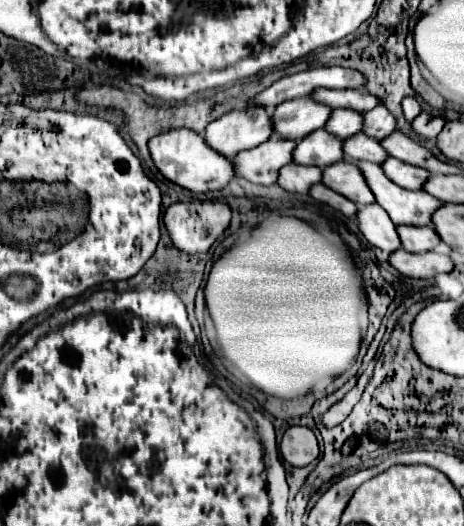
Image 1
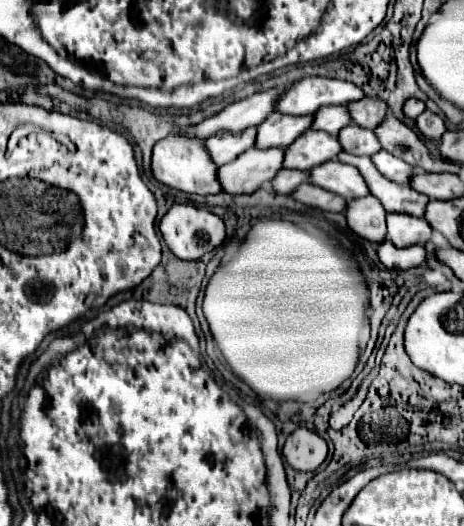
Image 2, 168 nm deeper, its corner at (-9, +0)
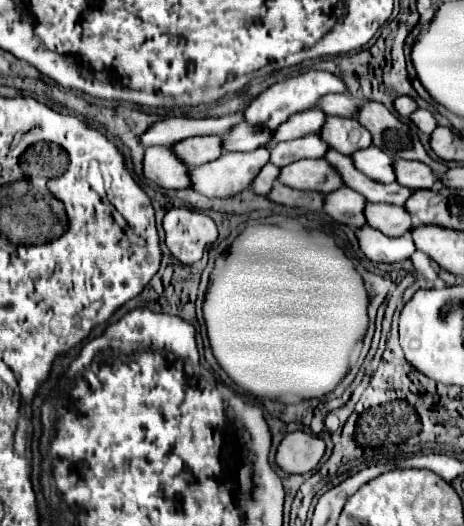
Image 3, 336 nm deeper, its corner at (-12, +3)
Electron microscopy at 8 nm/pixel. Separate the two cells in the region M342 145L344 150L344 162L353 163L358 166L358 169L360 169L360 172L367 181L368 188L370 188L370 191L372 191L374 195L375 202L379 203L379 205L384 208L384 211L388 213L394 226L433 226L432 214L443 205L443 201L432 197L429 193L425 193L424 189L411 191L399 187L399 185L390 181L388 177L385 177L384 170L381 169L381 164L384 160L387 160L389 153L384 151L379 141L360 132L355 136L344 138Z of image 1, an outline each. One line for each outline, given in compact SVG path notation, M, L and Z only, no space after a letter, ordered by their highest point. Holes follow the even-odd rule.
M361 132L355 136L344 138L342 145L344 157L350 160L369 161L381 165L389 156L379 141Z
M345 157L343 160L344 162L353 163L358 166L358 169L360 169L360 172L364 175L367 181L368 188L370 188L370 191L372 191L374 195L375 202L379 203L379 205L384 208L384 211L388 213L388 216L390 216L394 226L433 226L432 214L436 212L436 209L443 205L443 201L436 199L436 197L432 197L429 193L425 193L424 189L411 191L409 189L399 187L399 185L390 181L388 177L385 177L385 173L384 170L381 169L381 165L369 161L350 160Z

